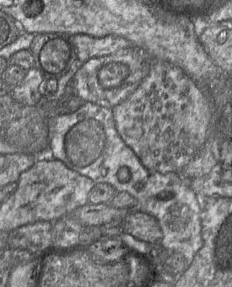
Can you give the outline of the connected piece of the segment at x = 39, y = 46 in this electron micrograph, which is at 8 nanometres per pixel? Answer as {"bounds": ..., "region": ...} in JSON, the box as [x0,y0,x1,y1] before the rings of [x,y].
{"bounds":[30,33,77,80],"region":[[[59,33],[34,34],[30,51],[45,80],[66,74],[77,60],[72,36]]]}

